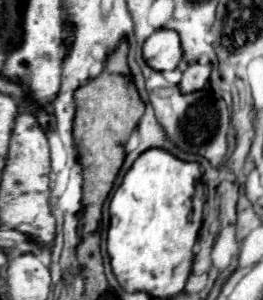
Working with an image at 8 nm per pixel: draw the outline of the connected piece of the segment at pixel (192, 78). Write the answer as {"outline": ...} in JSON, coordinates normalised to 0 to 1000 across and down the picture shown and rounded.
{"outline":[[[745,207],[745,213],[722,213],[707,233],[700,233],[700,253],[684,267],[684,300],[692,307],[745,307],[760,293],[783,287],[791,260],[798,260],[798,240],[806,240],[806,213],[798,207]]]}

